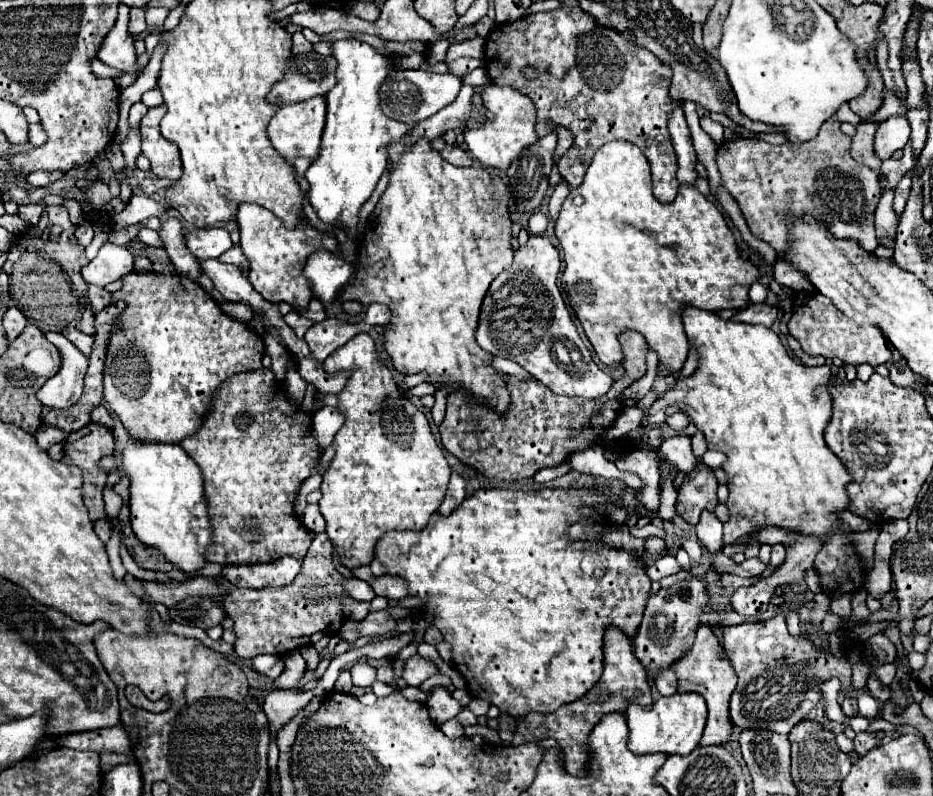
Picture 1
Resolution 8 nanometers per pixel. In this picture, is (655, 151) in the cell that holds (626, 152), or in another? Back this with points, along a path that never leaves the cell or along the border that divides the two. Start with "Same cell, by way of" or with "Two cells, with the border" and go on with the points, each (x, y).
Two cells, with the border (589, 166), (595, 152), (602, 145), (615, 140), (633, 143), (642, 150), (642, 153), (645, 153), (646, 159), (648, 159), (651, 167), (653, 191)

